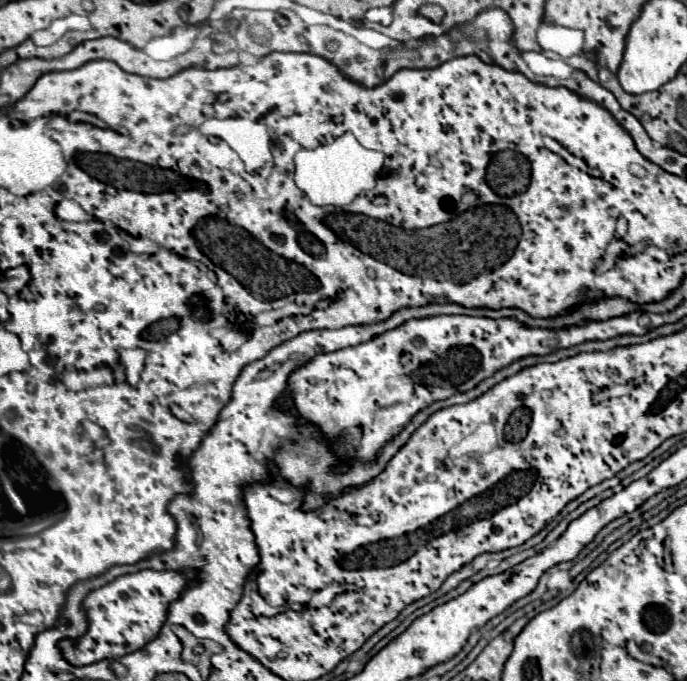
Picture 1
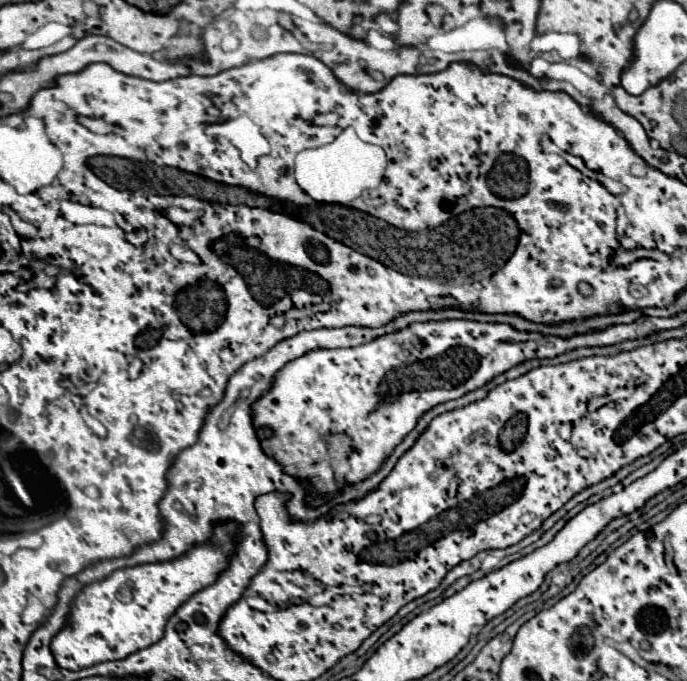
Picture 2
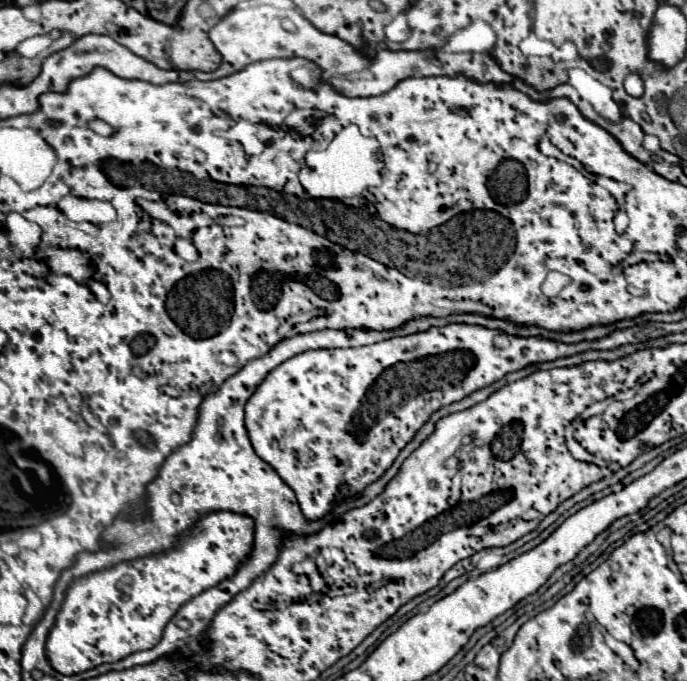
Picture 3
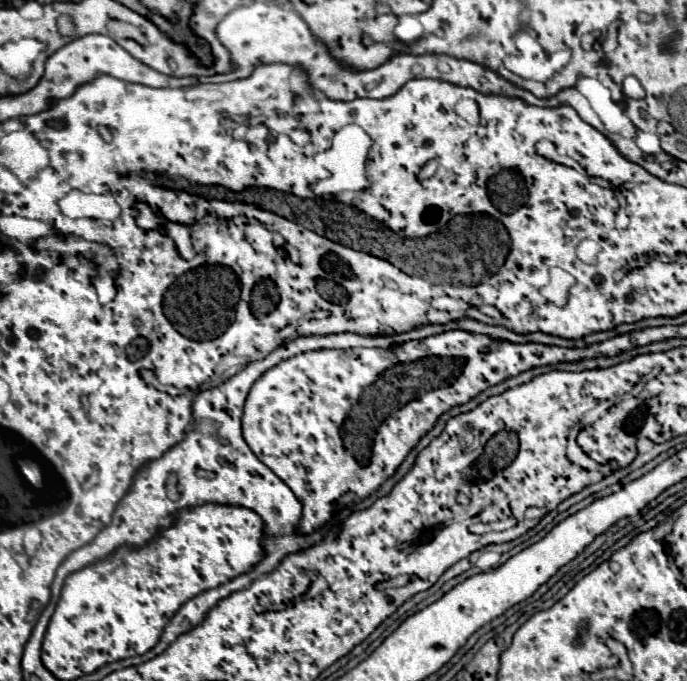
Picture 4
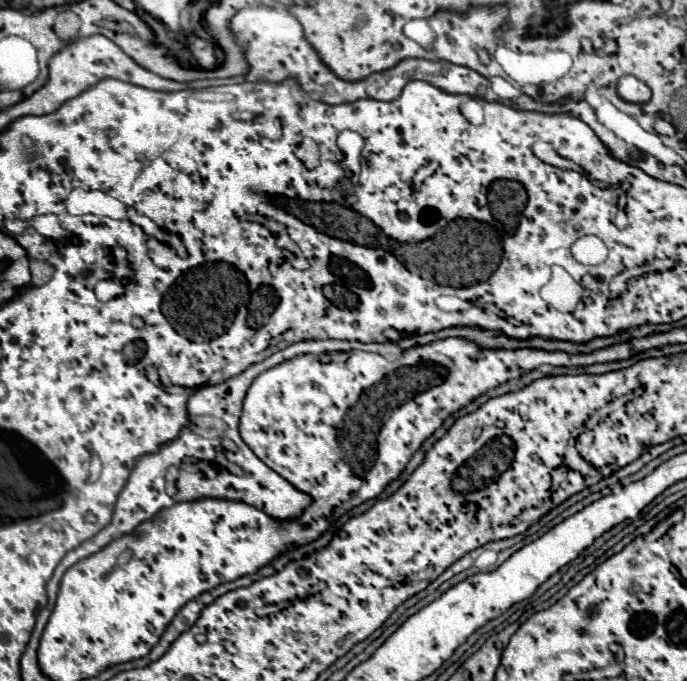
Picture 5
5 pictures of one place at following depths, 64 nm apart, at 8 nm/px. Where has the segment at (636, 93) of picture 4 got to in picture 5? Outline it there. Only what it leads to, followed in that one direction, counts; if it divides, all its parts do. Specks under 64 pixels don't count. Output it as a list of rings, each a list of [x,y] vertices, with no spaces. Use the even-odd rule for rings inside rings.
[[[624,76],[618,82],[618,94],[628,102],[646,102],[650,98],[650,90],[634,76]]]

